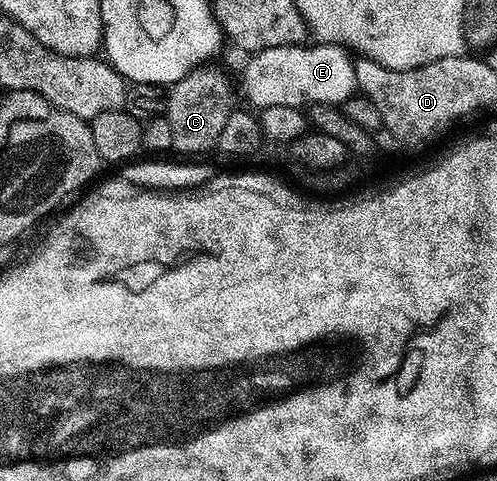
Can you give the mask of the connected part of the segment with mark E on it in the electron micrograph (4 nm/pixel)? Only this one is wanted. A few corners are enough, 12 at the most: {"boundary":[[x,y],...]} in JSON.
{"boundary":[[338,44],[257,51],[242,70],[254,108],[333,106],[358,90]]}

